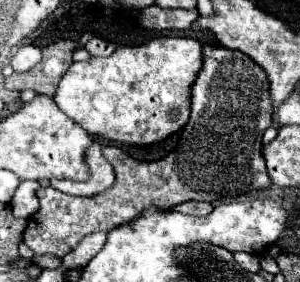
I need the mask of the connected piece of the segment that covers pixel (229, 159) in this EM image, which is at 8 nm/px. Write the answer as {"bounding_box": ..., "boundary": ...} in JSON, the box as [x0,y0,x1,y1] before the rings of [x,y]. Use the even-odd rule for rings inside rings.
{"bounding_box":[24,46,272,258],"boundary":[[[204,46],[204,66],[192,86],[192,114],[182,130],[178,148],[162,160],[140,162],[116,146],[106,146],[104,156],[116,170],[114,190],[92,198],[76,198],[64,196],[52,186],[40,188],[40,210],[28,218],[24,242],[36,256],[54,254],[64,258],[84,236],[130,224],[146,208],[170,210],[188,200],[212,204],[220,196],[268,188],[270,178],[262,158],[262,136],[270,126],[272,104],[264,70],[238,50]]]}

